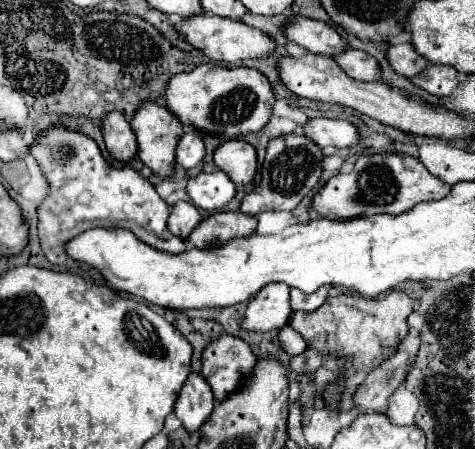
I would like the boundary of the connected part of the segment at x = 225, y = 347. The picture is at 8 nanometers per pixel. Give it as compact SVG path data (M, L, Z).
M223 333L207 343L201 361L201 373L211 385L215 397L225 399L225 395L235 391L243 379L251 377L257 357L243 339Z

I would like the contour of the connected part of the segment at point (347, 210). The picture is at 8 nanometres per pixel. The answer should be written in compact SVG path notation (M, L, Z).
M379 153L379 155L361 155L353 171L339 173L327 181L323 193L319 191L313 199L313 207L319 215L327 219L351 219L363 215L377 215L377 213L391 213L399 215L421 201L435 201L443 199L451 191L451 185L443 183L439 177L431 175L419 159L399 153Z

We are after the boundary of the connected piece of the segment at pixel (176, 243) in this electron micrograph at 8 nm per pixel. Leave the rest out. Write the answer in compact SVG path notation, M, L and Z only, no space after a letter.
M53 125L33 141L33 145L29 147L29 155L37 161L49 183L49 195L37 209L37 217L39 217L37 231L39 231L41 249L53 265L67 267L67 269L79 267L89 271L93 279L101 279L97 271L91 271L91 267L83 263L75 263L65 255L67 239L99 225L107 227L107 225L125 223L151 247L155 245L157 249L169 253L185 251L185 241L171 235L167 229L169 205L157 195L151 181L145 179L131 165L115 167L107 163L105 157L101 155L101 149L89 135L81 131L73 131L69 127Z

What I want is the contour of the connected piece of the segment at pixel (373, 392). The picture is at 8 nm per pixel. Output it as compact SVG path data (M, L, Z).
M397 351L381 367L369 371L365 381L359 385L353 395L353 403L361 411L379 411L385 413L389 407L391 395L405 383L409 369L409 353Z

